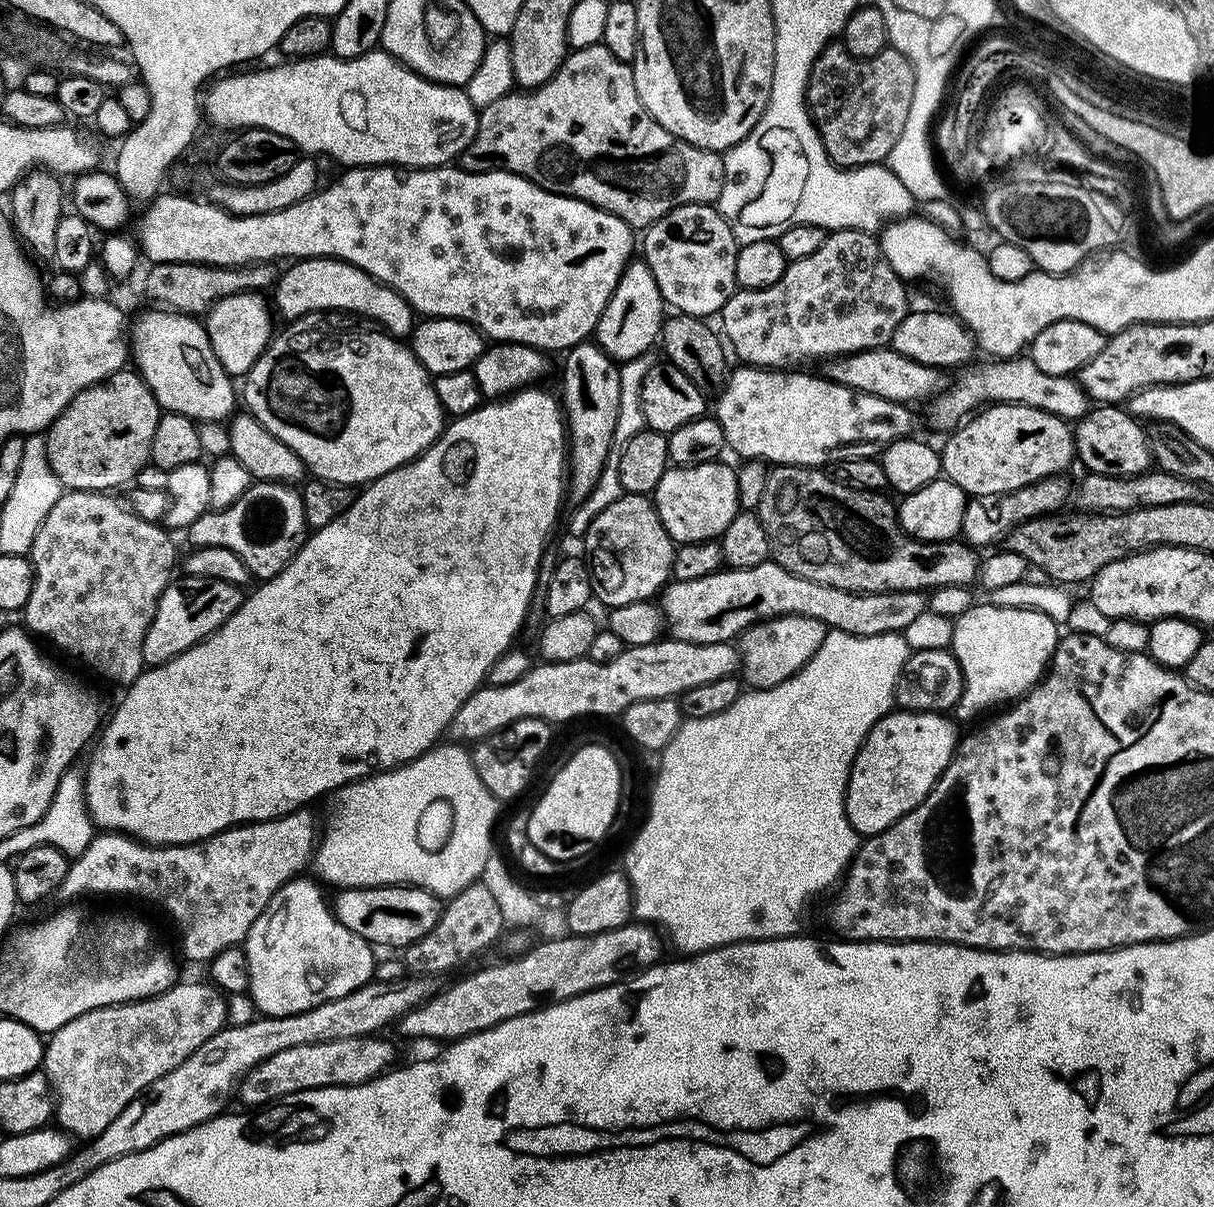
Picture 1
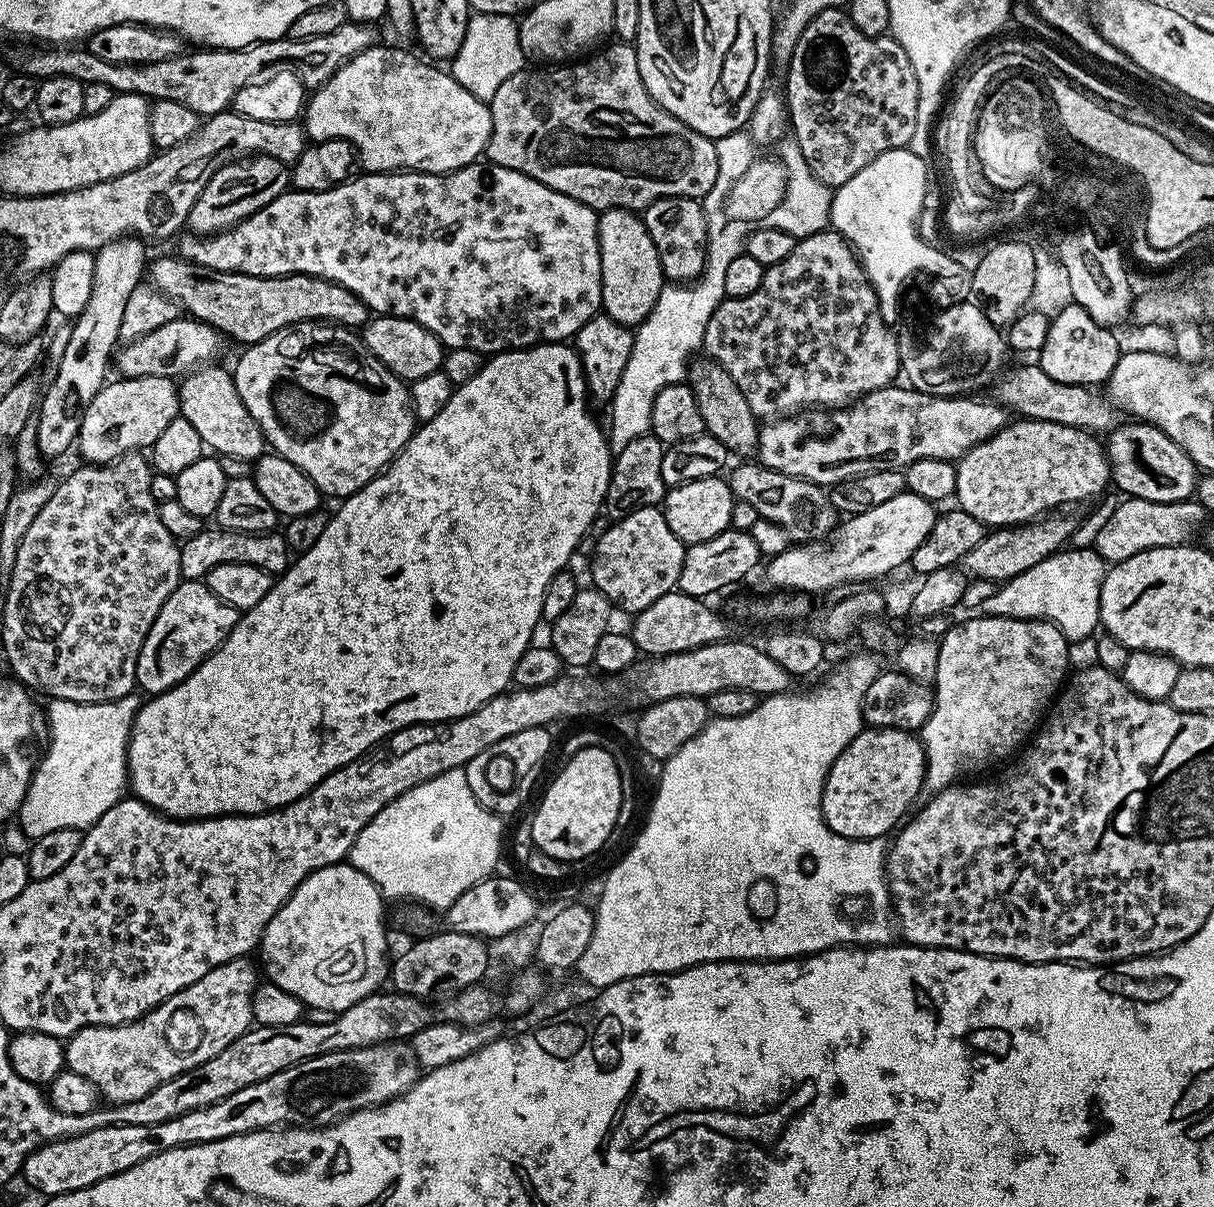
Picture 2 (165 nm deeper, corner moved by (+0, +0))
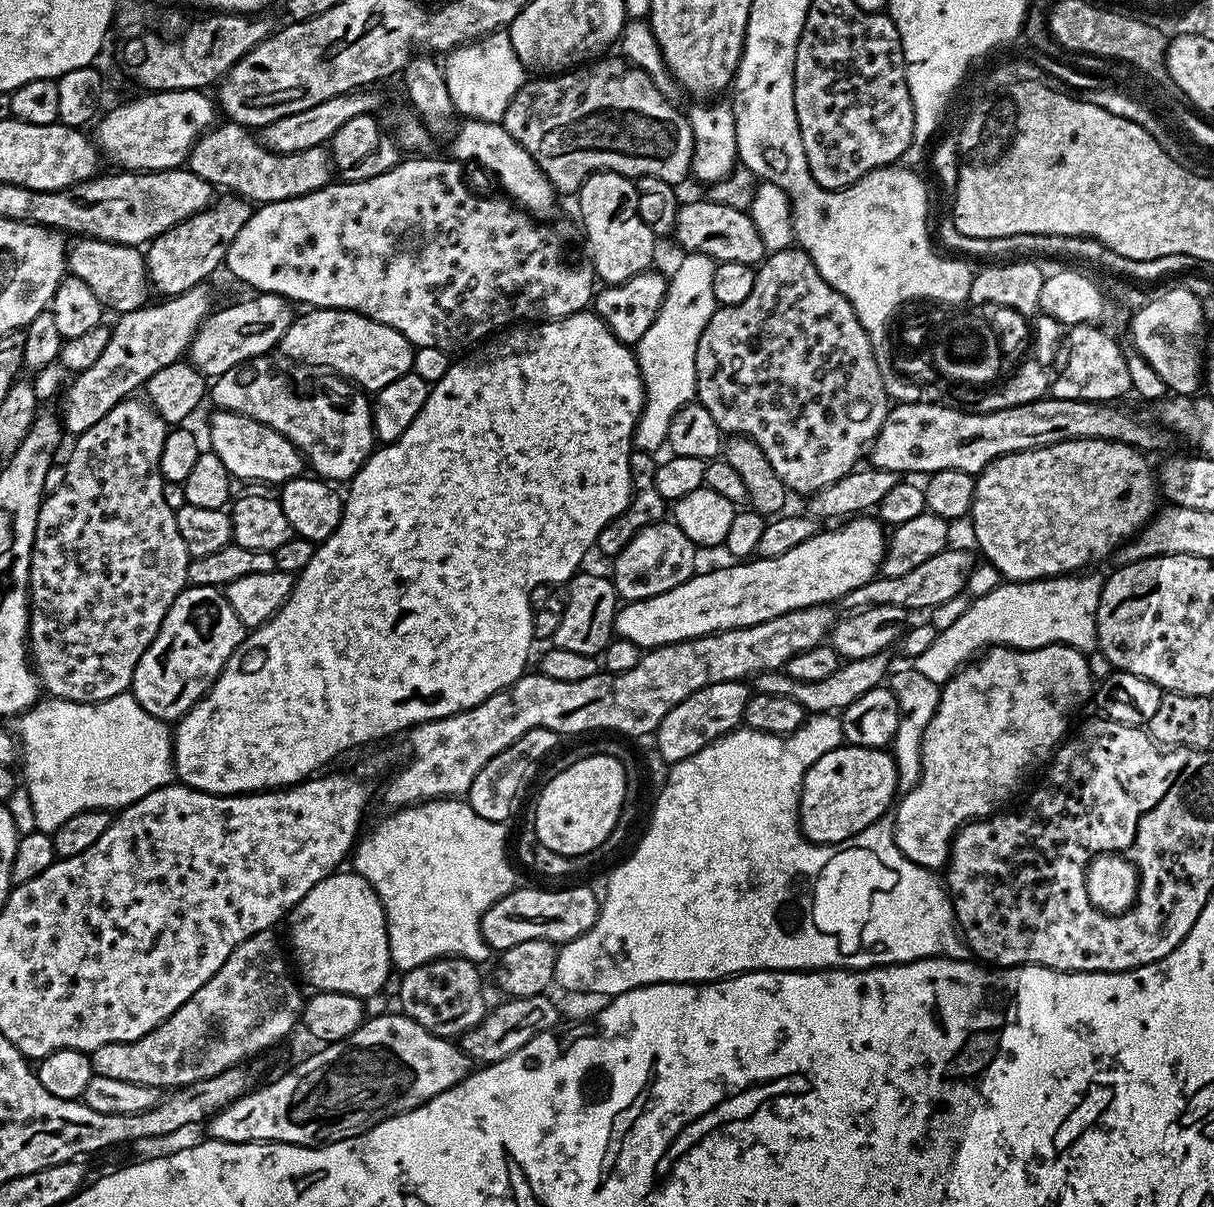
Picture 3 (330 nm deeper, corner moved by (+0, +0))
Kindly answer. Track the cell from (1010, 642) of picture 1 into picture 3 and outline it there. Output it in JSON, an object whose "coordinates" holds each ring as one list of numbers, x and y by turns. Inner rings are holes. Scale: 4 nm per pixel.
{"coordinates":[[1051,644,1041,648,1001,648,993,646,981,652,975,660,965,664,960,671,954,673,939,689,939,700,933,717,930,718,929,725,926,726,925,733,922,734,920,777,915,786,905,791,899,797,898,803,895,805,894,813,896,812,896,816,893,815,891,817,891,822,894,842,898,846,898,850,902,850,902,854,906,858,910,858,910,862,914,862,919,868,927,868,929,870,943,869,947,865,952,851,953,836,972,820,982,820,996,815,997,812,1001,811,1002,806,1007,805,1004,803,1023,786,1024,779,1028,776,1028,771,1031,768,1038,767,1040,763,1041,767,1045,762,1051,760,1053,752,1060,747,1062,741,1069,735,1070,729,1073,727,1072,715,1087,700,1089,703,1093,692,1094,681,1088,669,1087,655,1081,652,1079,648,1072,648,1069,644]]}

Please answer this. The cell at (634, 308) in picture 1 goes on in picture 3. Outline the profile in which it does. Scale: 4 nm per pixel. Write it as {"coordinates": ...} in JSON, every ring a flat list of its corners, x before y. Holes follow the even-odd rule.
{"coordinates":[[596,172,586,178,578,193,584,236,592,255,590,267,604,284,621,284,653,267,658,237,638,214,636,180,617,172]]}

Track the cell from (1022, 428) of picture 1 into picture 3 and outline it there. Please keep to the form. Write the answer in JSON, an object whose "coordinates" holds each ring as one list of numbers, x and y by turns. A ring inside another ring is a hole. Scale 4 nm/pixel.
{"coordinates":[[1067,440,1057,444,1048,444,1045,448,1031,448,1025,452,1011,452,1000,456,994,462,986,465,975,477,976,485,972,495,972,532,976,535,976,544,980,547,983,559,994,565,1000,571,1005,581,1021,584,1027,580,1045,580,1051,576,1066,576,1079,573,1087,564,1100,560,1103,556,1111,557,1122,544,1131,540,1157,511,1158,480,1148,469,1145,453,1139,448,1132,448,1128,444,1117,444,1114,440]]}

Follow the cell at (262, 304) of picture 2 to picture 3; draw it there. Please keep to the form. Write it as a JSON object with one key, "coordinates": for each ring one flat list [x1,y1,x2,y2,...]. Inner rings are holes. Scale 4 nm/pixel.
{"coordinates":[[80,238,76,245,66,252,66,268,71,275,76,276,100,299,105,309,116,311,116,314,132,312,136,308,145,307,149,303,148,266,146,256,140,248,131,248,125,244,111,244,105,240,89,240]]}

